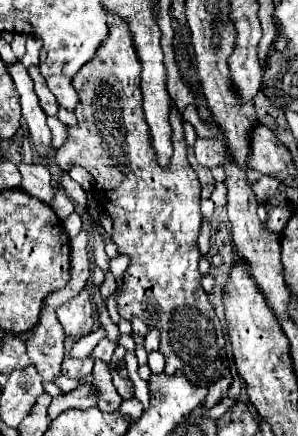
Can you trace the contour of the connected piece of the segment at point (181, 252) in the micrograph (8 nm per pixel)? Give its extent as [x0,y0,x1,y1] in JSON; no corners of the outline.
[56,17,232,409]

